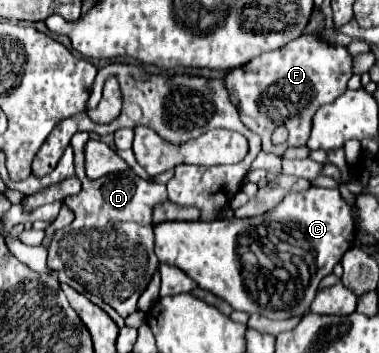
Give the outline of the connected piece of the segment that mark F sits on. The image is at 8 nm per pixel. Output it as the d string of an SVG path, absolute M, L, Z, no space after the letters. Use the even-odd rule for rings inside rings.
M302 34L282 48L254 58L252 62L248 62L248 66L232 70L224 78L224 82L232 102L238 106L242 122L246 122L256 134L260 134L262 150L282 156L286 148L306 144L310 136L312 116L320 106L334 102L342 92L346 92L350 76L352 56L344 46L328 46L314 34ZM278 124L284 124L290 136L284 144L274 146L270 136Z

